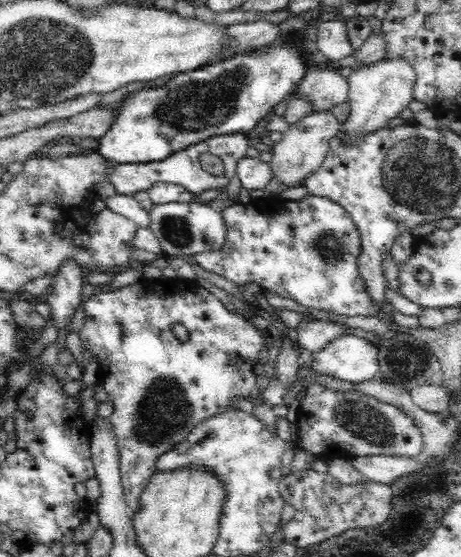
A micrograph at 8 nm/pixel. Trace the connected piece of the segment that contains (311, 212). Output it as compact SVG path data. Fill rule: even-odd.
M308 194L308 196L300 198L300 200L273 200L267 202L267 205L269 205L269 207L265 208L264 212L257 212L254 208L249 207L248 204L241 204L239 202L222 209L221 214L227 227L225 244L221 247L221 250L200 252L199 254L194 255L194 259L196 259L197 263L202 266L206 272L218 274L218 276L222 276L222 278L234 282L237 286L248 284L248 282L254 282L254 284L258 284L261 289L264 288L264 290L274 292L274 294L278 294L278 296L281 296L282 298L294 300L294 302L307 309L317 309L318 311L324 311L335 315L344 315L352 318L354 318L354 316L362 316L362 318L384 318L380 306L378 306L379 304L377 304L372 297L370 297L370 293L368 293L368 285L366 285L366 281L360 277L360 267L358 267L358 260L360 260L360 255L362 255L360 234L358 233L357 227L354 224L354 220L350 217L350 214L346 212L338 202L334 202L334 200L322 195Z

